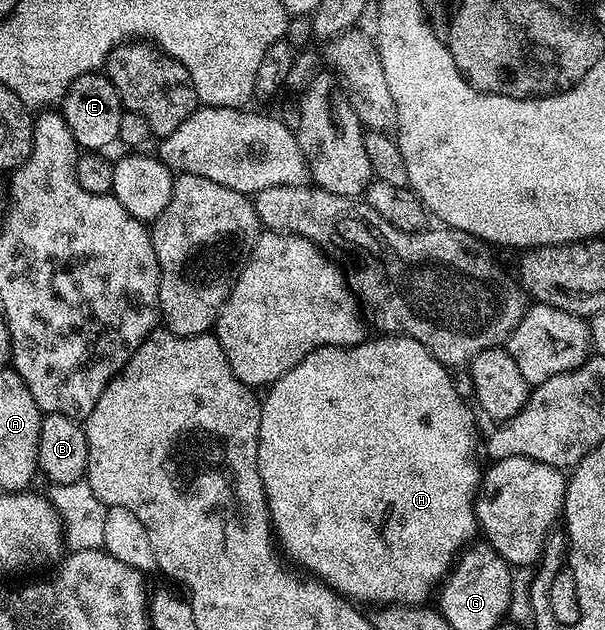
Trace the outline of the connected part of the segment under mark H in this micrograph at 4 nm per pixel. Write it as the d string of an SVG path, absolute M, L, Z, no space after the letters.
M380 335L377 341L365 339L359 345L321 345L319 349L310 351L301 361L297 362L290 371L286 371L277 379L267 386L265 397L262 397L260 406L260 426L258 427L258 471L264 495L268 500L268 515L270 518L271 528L274 530L275 540L284 548L283 556L293 561L296 565L301 565L305 569L305 574L319 579L324 584L335 589L337 593L351 599L353 602L373 601L373 606L383 607L385 605L414 605L419 606L428 596L437 592L438 586L447 578L454 562L459 558L462 550L473 540L472 537L478 533L478 522L476 519L476 498L478 490L482 484L482 469L476 466L476 417L472 414L473 406L464 402L462 394L456 390L456 385L452 382L449 370L422 343L418 343L412 337L407 335Z

